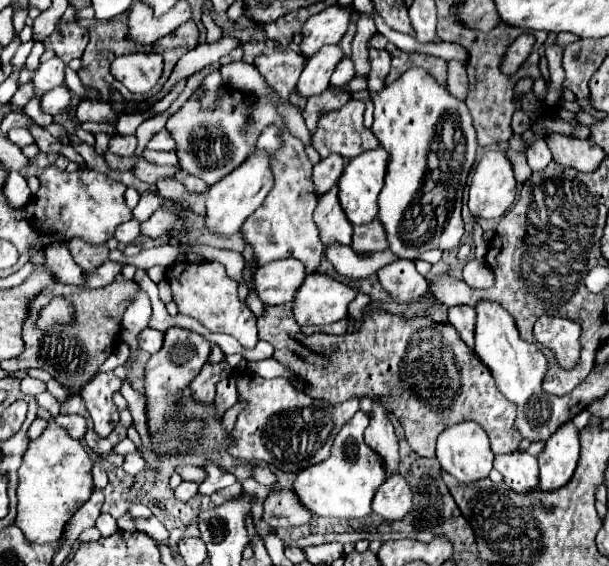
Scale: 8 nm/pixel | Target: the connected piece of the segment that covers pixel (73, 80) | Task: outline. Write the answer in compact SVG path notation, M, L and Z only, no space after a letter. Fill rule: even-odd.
M66 66L65 69L65 84L81 99L84 98L92 101L100 100L99 92L95 89L84 86L82 82L79 80L76 71L74 71L68 66Z

